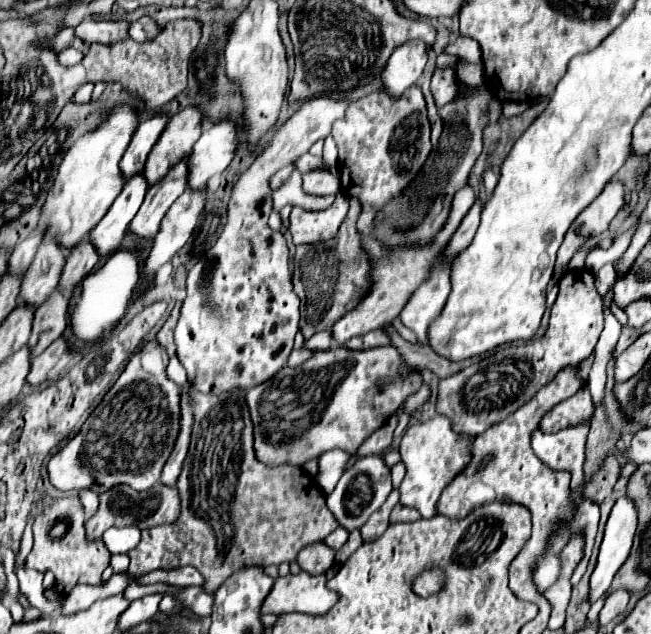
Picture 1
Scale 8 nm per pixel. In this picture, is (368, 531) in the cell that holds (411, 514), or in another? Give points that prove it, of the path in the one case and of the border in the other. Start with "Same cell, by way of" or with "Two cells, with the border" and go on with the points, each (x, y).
Two cells, with the border (390, 524), (389, 519), (391, 511), (395, 508), (395, 505), (400, 504)

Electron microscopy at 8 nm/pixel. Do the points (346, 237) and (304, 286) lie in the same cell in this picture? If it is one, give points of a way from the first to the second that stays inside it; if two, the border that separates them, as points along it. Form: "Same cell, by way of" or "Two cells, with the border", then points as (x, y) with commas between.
Same cell, by way of (329, 263)

